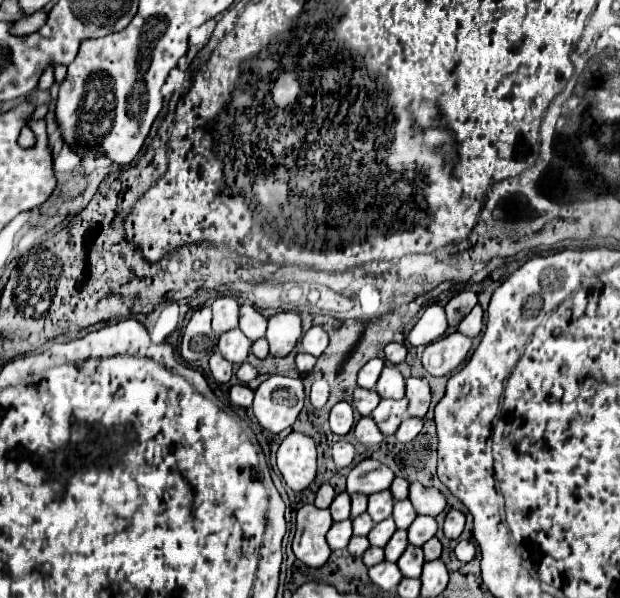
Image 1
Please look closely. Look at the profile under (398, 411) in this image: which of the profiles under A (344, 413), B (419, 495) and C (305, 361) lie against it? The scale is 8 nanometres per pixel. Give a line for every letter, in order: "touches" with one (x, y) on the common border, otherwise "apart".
A: apart
B: apart
C: apart

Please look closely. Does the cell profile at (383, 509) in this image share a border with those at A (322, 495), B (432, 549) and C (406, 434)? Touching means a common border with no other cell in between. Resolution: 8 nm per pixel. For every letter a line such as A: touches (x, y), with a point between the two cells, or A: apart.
A: apart
B: apart
C: apart

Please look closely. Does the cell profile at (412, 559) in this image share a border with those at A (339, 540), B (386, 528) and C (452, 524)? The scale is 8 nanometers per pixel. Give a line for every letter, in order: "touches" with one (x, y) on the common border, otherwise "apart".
A: apart
B: apart
C: apart

